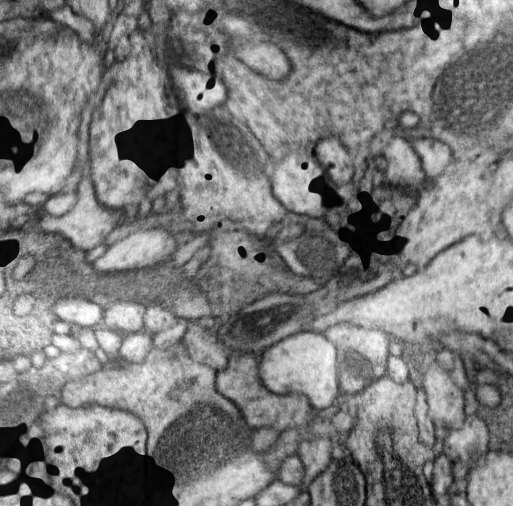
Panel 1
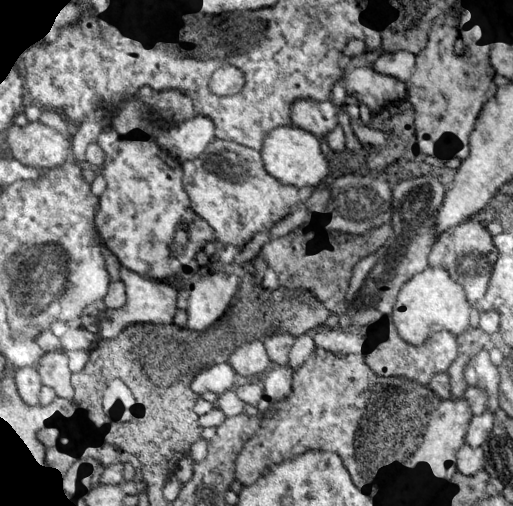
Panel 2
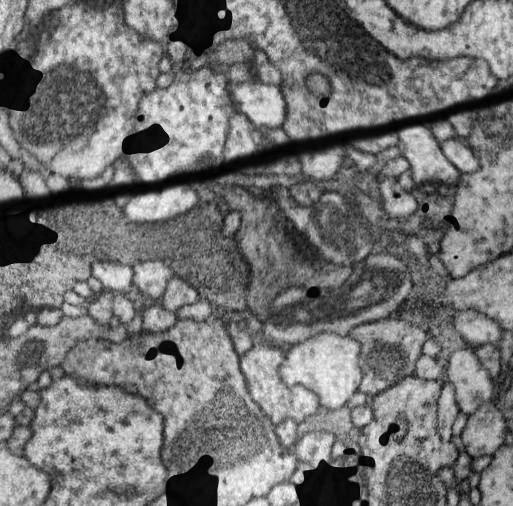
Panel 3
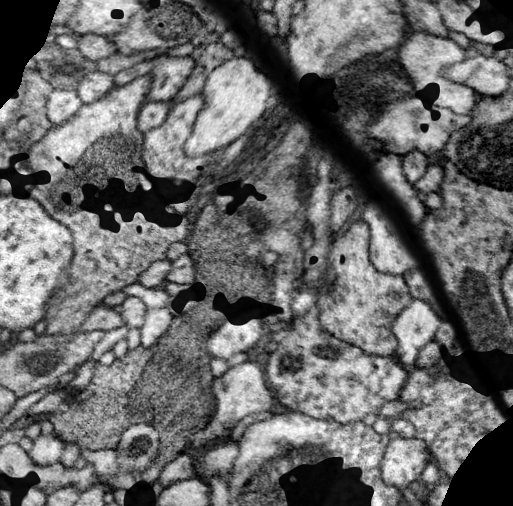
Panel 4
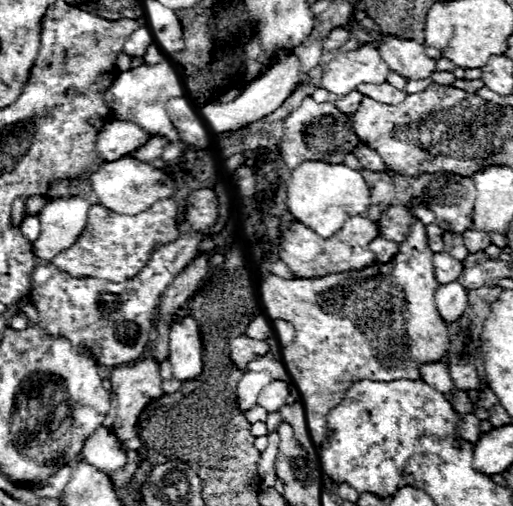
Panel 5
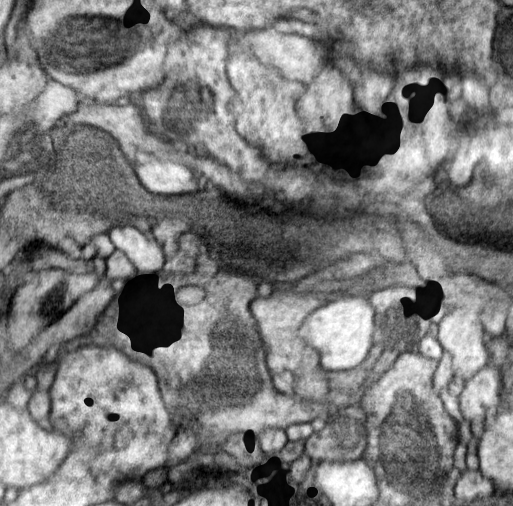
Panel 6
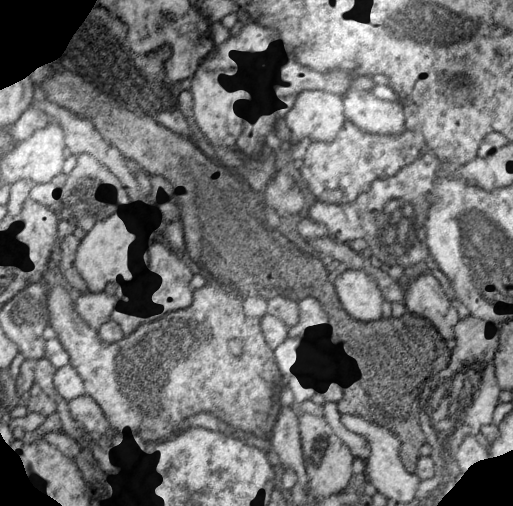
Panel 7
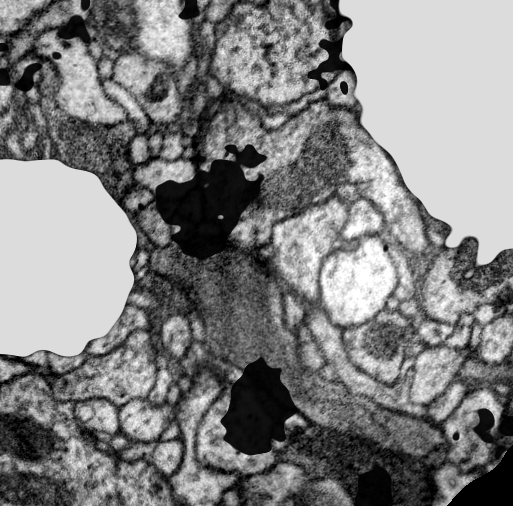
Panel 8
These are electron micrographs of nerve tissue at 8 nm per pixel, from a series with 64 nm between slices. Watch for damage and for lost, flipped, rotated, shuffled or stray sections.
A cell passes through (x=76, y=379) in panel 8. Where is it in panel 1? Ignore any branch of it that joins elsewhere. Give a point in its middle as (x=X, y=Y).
(x=224, y=174)

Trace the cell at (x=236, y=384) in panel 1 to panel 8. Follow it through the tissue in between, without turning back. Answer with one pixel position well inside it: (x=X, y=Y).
(x=299, y=245)

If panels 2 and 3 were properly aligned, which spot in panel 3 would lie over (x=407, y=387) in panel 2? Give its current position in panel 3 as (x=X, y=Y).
(x=257, y=416)

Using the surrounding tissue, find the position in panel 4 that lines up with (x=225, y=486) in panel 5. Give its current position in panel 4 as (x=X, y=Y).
(x=101, y=423)

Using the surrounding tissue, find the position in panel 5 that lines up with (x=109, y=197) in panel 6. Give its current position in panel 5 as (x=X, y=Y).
(x=210, y=411)

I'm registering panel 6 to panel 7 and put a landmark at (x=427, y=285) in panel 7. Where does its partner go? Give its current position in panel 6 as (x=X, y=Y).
(x=123, y=108)

